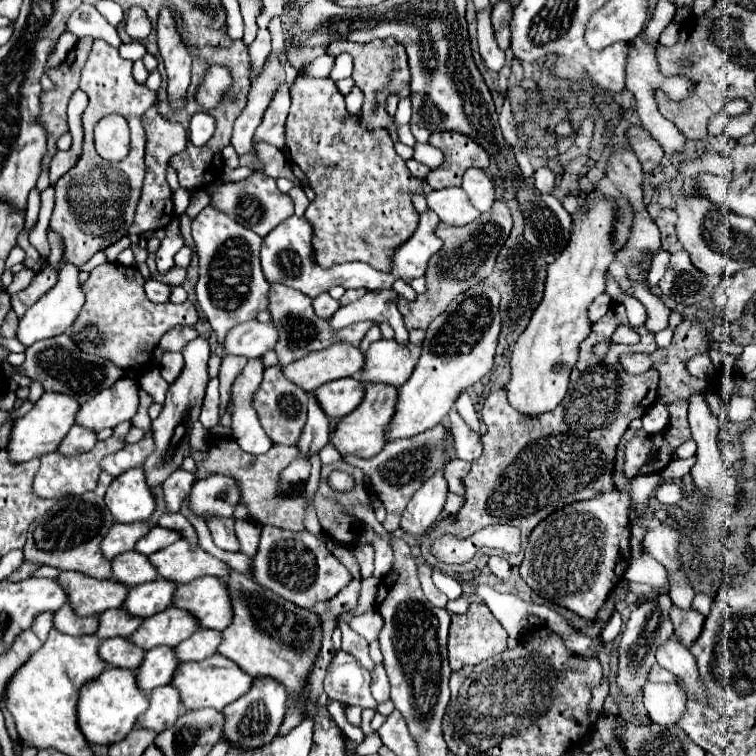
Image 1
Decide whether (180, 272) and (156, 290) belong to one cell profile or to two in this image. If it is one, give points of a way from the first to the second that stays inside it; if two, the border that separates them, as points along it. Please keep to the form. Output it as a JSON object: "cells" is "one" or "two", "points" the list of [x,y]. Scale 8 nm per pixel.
{"cells":"two","points":[[149,280],[164,281],[165,283],[175,285]]}

